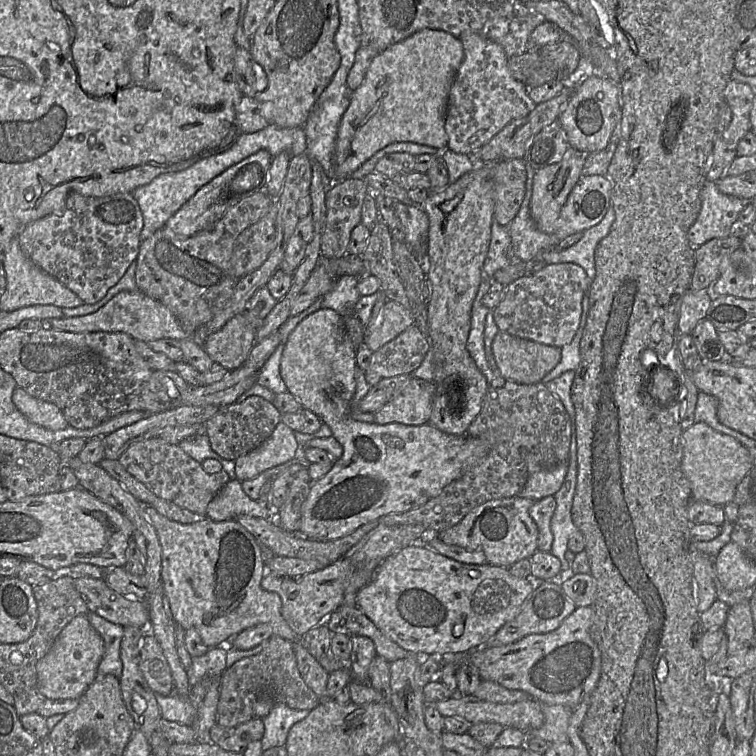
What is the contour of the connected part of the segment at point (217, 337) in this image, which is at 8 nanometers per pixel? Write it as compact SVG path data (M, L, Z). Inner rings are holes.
M239 313L221 329L208 334L203 349L213 362L232 371L246 360L255 344L255 332L243 313Z

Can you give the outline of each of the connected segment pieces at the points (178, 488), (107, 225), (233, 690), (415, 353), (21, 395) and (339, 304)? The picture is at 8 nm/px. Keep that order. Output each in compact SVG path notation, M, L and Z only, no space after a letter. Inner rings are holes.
M158 436L132 444L117 460L156 497L200 515L205 515L208 504L230 480L224 470L213 474L205 472L201 463L178 444L170 444Z
M71 192L64 209L29 223L19 234L22 252L40 269L74 292L85 304L101 300L116 285L138 255L143 216L131 193L86 197Z
M272 635L260 653L244 657L226 668L220 676L216 724L231 728L251 720L255 717L253 702L262 694L268 694L275 703L284 703L295 710L312 710L318 706L322 699L302 679L293 648L294 643Z
M412 324L393 340L373 351L369 366L364 370L365 380L373 386L383 378L412 375L429 350L429 337Z
M21 387L14 389L12 401L32 423L43 428L56 431L69 425L63 412L56 404L35 398Z
M344 275L337 278L332 289L322 297L321 307L335 310L341 317L348 307L354 307L360 294L357 283L360 277Z

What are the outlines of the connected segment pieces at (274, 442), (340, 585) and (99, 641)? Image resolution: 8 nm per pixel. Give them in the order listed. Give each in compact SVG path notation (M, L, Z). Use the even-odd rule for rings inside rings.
M279 422L271 435L265 439L257 448L245 455L239 456L235 462L235 479L243 481L252 479L263 471L274 466L288 462L299 454L298 443L294 436L294 431L283 422Z
M343 557L322 569L298 578L267 572L260 584L264 590L279 595L283 618L288 626L302 638L306 632L323 623L335 609L342 605L351 574L351 563Z
M86 615L72 619L59 633L48 653L36 664L37 685L45 699L79 699L97 678L104 641Z

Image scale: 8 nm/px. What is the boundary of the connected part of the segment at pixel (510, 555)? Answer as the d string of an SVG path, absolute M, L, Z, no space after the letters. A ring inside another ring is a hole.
M515 495L490 500L470 511L458 524L437 534L446 544L484 553L487 563L509 568L522 559L531 559L538 550L538 527L529 514L535 500Z

